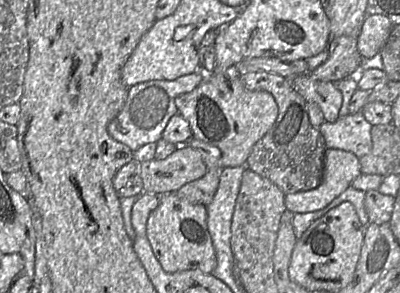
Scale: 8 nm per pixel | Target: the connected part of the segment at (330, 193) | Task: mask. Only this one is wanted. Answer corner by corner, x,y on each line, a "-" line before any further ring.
327,149
320,185
309,191
285,194
286,210
294,214
321,210
350,187
361,174
361,162
354,153

